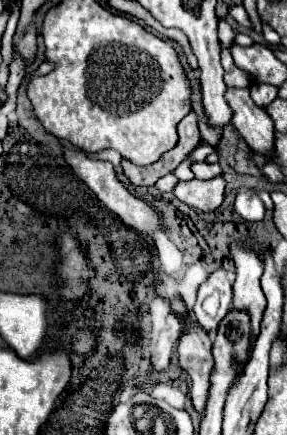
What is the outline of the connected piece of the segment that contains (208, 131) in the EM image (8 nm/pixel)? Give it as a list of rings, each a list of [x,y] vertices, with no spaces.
[[[201,118],[201,120],[199,120],[199,128],[201,128],[201,138],[203,138],[205,144],[211,144],[211,146],[217,146],[217,144],[219,144],[221,134],[223,134],[223,128],[209,126],[207,118]]]

